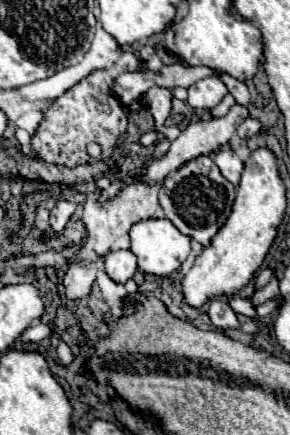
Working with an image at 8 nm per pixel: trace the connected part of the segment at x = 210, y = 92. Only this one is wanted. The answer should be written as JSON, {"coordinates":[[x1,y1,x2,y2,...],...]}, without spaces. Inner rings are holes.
{"coordinates":[[206,77,188,87,188,105,194,109,214,109,224,95,228,93,226,85,218,77]]}

